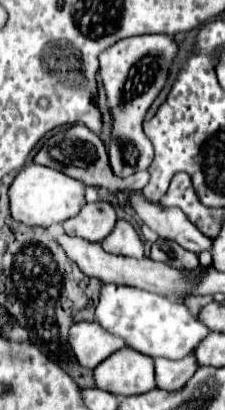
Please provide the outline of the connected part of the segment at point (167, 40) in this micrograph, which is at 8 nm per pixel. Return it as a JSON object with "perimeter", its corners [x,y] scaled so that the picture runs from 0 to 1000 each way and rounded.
{"perimeter":[[[751,85],[564,90],[493,110],[440,134],[440,183],[467,212],[484,276],[502,285],[484,393],[520,432],[556,437],[627,412],[662,412],[680,393],[680,354],[636,324],[636,290],[742,198],[751,163],[787,134],[787,105]]]}

